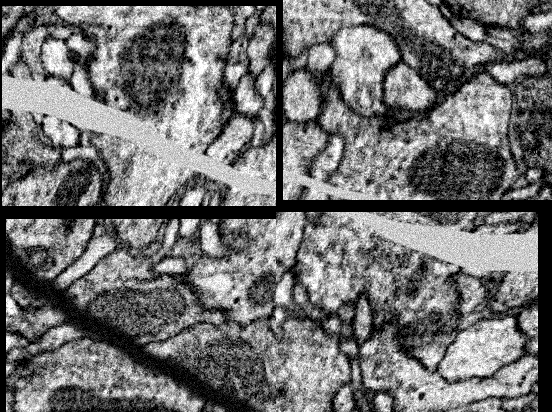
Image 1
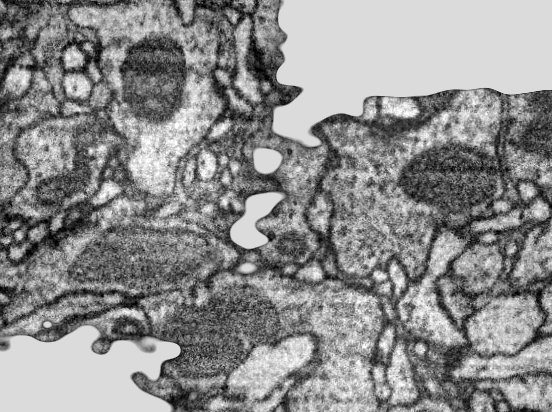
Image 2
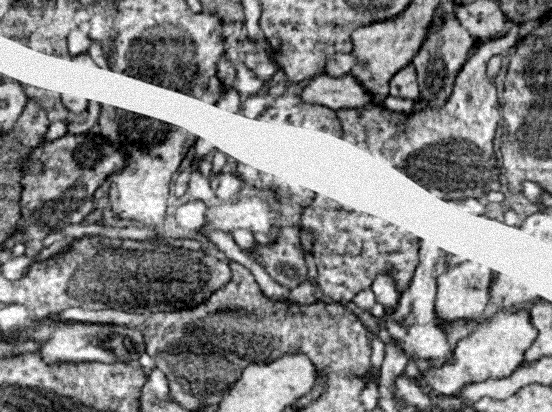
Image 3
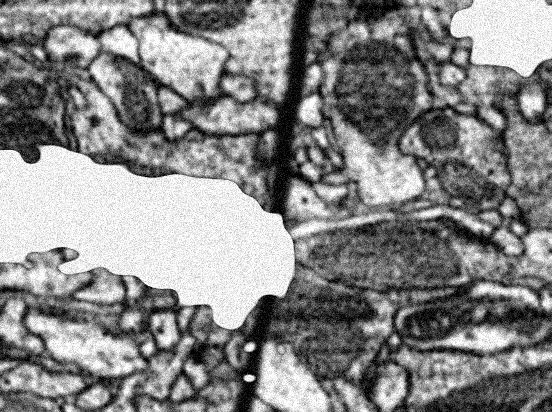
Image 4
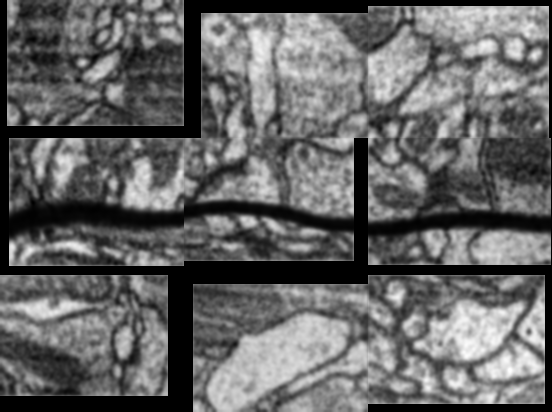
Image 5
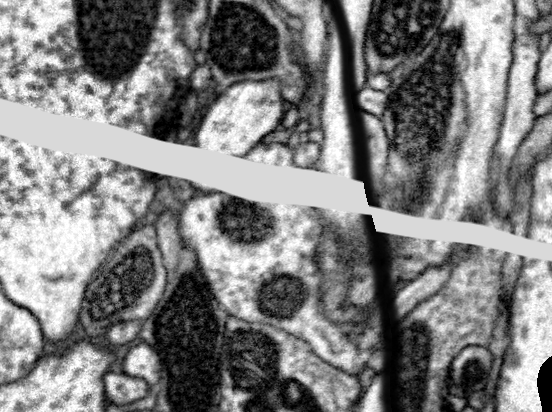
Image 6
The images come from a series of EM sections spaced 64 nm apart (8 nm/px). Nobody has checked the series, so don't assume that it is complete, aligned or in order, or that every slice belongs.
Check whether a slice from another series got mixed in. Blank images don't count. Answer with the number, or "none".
6

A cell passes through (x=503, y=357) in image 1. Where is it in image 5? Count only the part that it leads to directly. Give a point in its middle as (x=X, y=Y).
(x=467, y=332)

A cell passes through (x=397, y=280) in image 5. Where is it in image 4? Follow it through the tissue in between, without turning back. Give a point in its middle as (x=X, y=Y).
(x=162, y=324)

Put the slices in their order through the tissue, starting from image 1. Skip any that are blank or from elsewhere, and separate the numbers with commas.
1, 2, 3, 4, 5

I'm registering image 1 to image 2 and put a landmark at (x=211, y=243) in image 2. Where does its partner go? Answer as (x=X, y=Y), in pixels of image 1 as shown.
(x=194, y=297)

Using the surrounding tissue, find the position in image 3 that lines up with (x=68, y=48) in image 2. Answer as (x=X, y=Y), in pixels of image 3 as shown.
(x=72, y=31)

